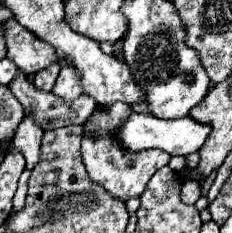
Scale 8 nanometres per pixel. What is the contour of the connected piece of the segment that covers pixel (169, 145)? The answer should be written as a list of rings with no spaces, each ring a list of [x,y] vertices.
[[[132,113],[128,117],[128,121],[122,125],[118,137],[122,141],[122,145],[128,151],[142,151],[142,149],[160,149],[166,151],[170,155],[190,155],[200,151],[200,147],[204,145],[204,141],[210,135],[210,125],[192,121],[190,115],[180,117],[180,119],[158,119],[152,115],[140,115],[140,113]]]

